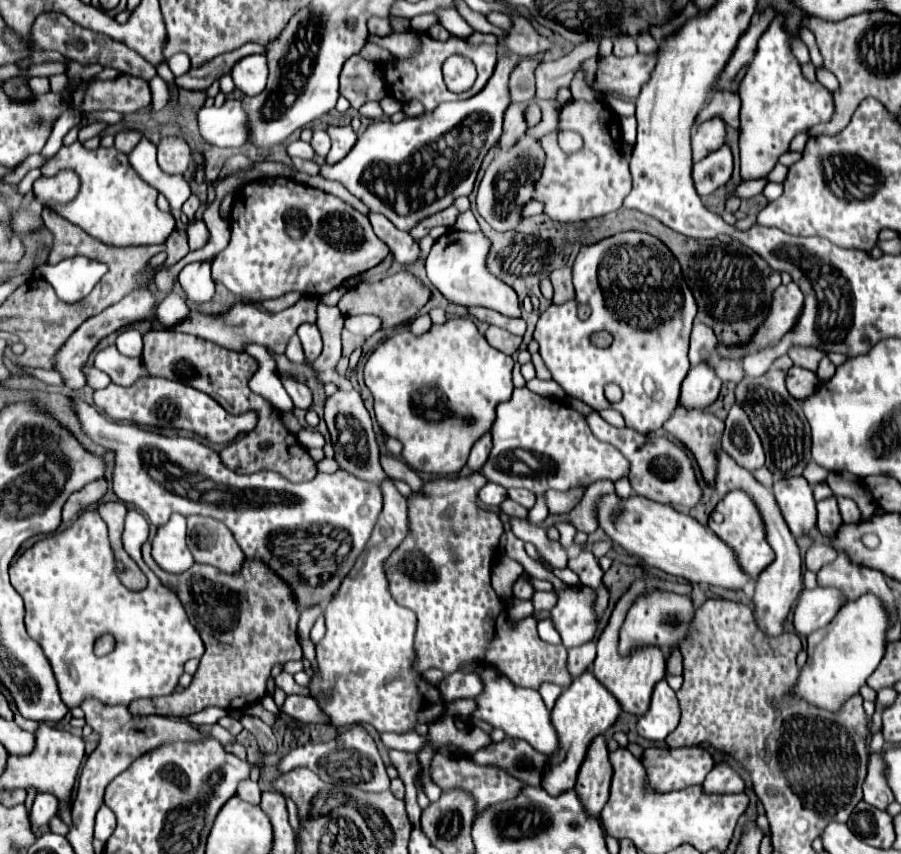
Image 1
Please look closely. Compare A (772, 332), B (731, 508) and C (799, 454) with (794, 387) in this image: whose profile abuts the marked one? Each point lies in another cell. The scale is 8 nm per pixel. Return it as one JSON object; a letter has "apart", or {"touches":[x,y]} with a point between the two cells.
{"A":"apart","B":"apart","C":{"touches":[788,391]}}

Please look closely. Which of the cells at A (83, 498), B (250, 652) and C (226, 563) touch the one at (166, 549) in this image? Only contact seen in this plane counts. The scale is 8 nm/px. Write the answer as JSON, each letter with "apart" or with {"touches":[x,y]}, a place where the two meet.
{"A":"apart","B":{"touches":[183,572]},"C":{"touches":[186,541]}}

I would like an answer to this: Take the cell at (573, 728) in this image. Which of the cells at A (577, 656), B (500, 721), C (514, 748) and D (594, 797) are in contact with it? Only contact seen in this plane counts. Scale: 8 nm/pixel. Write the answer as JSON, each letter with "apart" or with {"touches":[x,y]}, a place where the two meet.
{"A":{"touches":[581,672]},"B":{"touches":[557,735]},"C":{"touches":[545,771]},"D":{"touches":[583,758]}}

